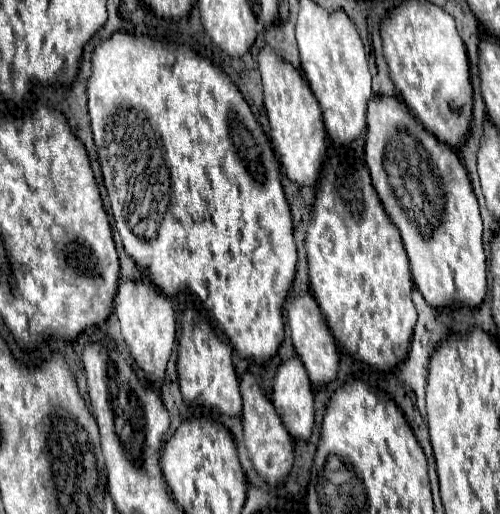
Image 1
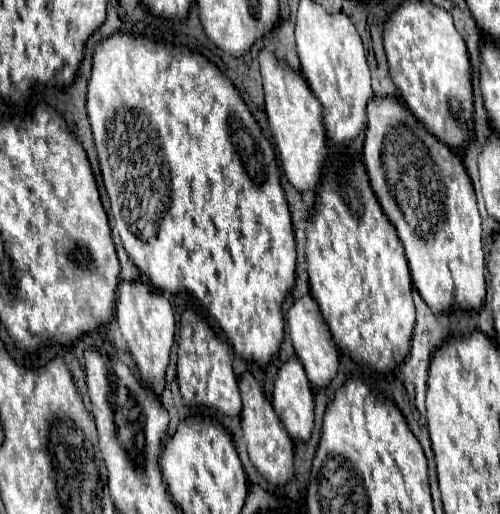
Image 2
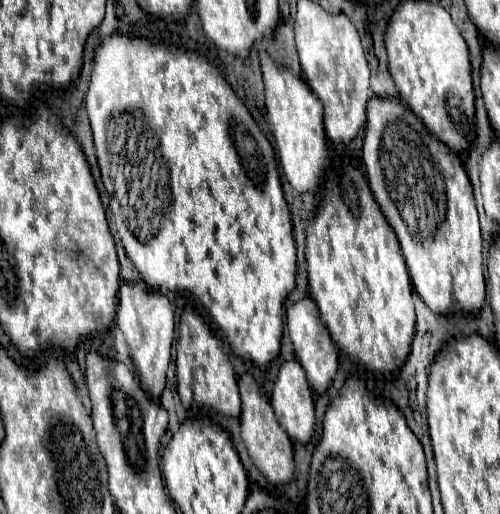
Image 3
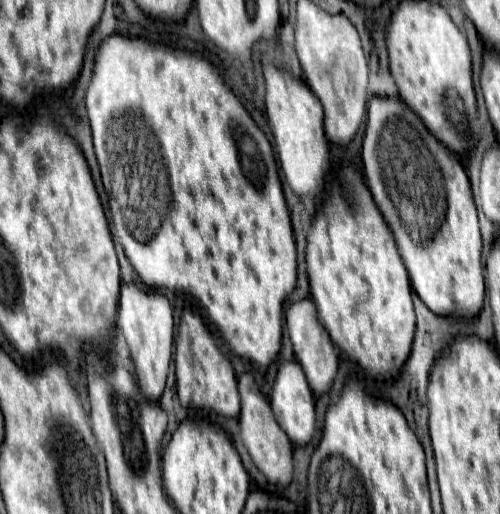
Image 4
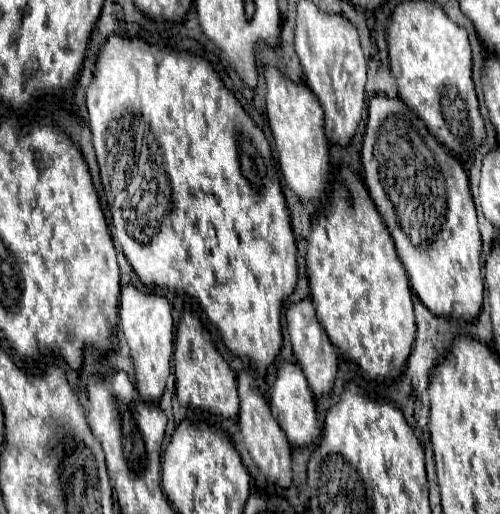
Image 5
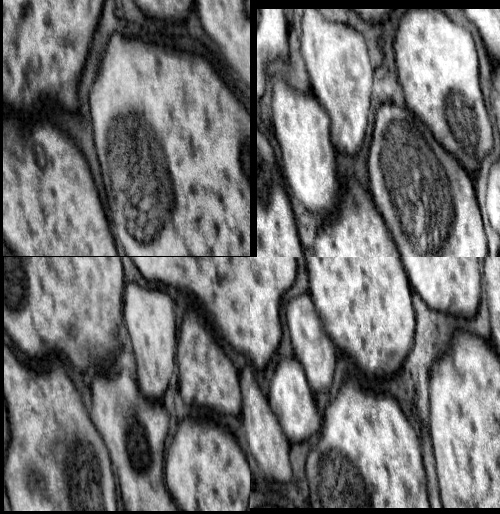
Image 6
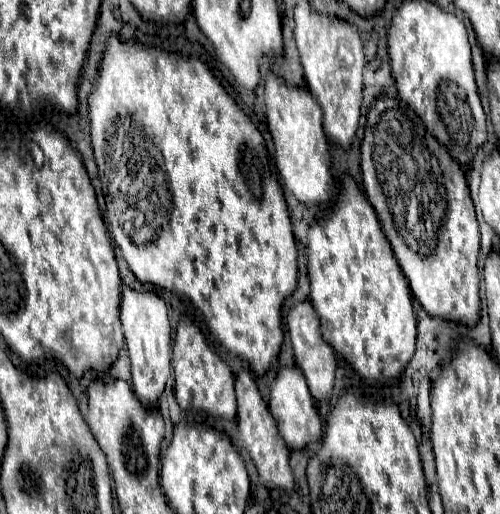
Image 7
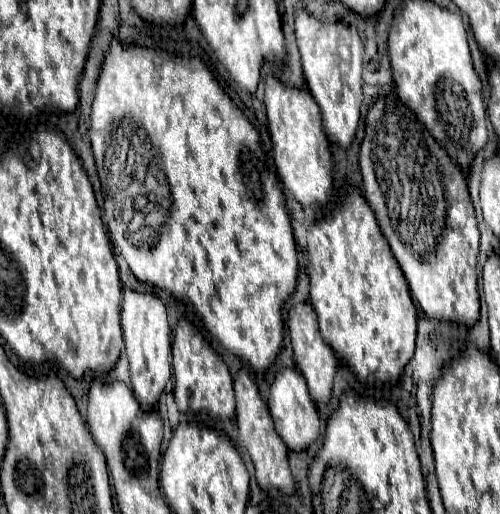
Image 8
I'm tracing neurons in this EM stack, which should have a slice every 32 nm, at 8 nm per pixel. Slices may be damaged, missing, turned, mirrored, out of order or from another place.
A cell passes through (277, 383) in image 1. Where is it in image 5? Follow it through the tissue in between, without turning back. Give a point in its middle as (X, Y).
(293, 405)

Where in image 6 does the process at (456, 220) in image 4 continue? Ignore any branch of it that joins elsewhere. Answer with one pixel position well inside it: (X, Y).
(433, 210)

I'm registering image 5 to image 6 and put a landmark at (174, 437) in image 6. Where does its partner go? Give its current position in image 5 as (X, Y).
(170, 441)

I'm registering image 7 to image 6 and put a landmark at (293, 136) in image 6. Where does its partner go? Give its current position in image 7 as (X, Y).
(286, 128)

